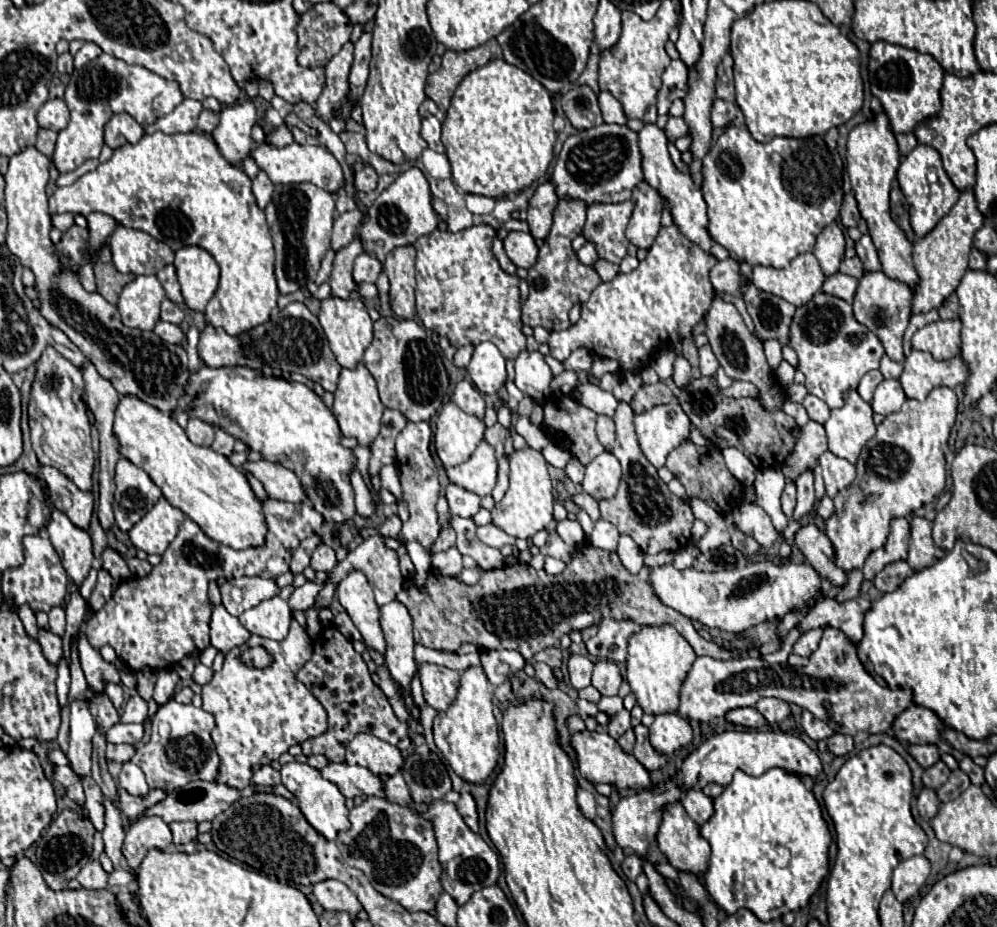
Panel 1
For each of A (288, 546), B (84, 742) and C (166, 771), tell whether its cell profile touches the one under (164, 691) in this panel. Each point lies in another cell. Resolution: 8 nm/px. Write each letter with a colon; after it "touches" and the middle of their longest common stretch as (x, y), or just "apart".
A: touches (165, 668)
B: apart
C: touches (166, 702)

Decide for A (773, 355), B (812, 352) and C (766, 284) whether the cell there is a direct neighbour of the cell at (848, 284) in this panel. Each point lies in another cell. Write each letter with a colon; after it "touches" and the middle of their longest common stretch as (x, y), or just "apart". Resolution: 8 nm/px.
A: apart
B: touches (836, 297)
C: touches (822, 284)

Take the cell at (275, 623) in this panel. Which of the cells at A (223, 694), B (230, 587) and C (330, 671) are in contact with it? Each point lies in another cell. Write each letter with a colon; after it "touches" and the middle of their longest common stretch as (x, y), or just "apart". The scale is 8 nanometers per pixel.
A: touches (273, 639)
B: touches (258, 604)
C: apart

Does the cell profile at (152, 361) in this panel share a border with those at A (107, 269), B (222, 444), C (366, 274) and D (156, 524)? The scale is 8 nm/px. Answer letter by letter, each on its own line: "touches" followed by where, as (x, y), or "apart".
A: touches (104, 298)
B: apart
C: apart
D: apart

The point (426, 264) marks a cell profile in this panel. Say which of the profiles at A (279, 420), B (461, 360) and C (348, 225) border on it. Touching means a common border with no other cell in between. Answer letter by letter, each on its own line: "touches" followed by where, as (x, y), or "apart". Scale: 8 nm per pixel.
A: apart
B: touches (466, 344)
C: apart

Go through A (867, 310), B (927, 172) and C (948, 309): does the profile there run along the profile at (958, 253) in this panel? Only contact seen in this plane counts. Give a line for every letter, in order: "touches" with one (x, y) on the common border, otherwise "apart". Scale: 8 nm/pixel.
A: touches (911, 301)
B: touches (940, 219)
C: touches (944, 300)

